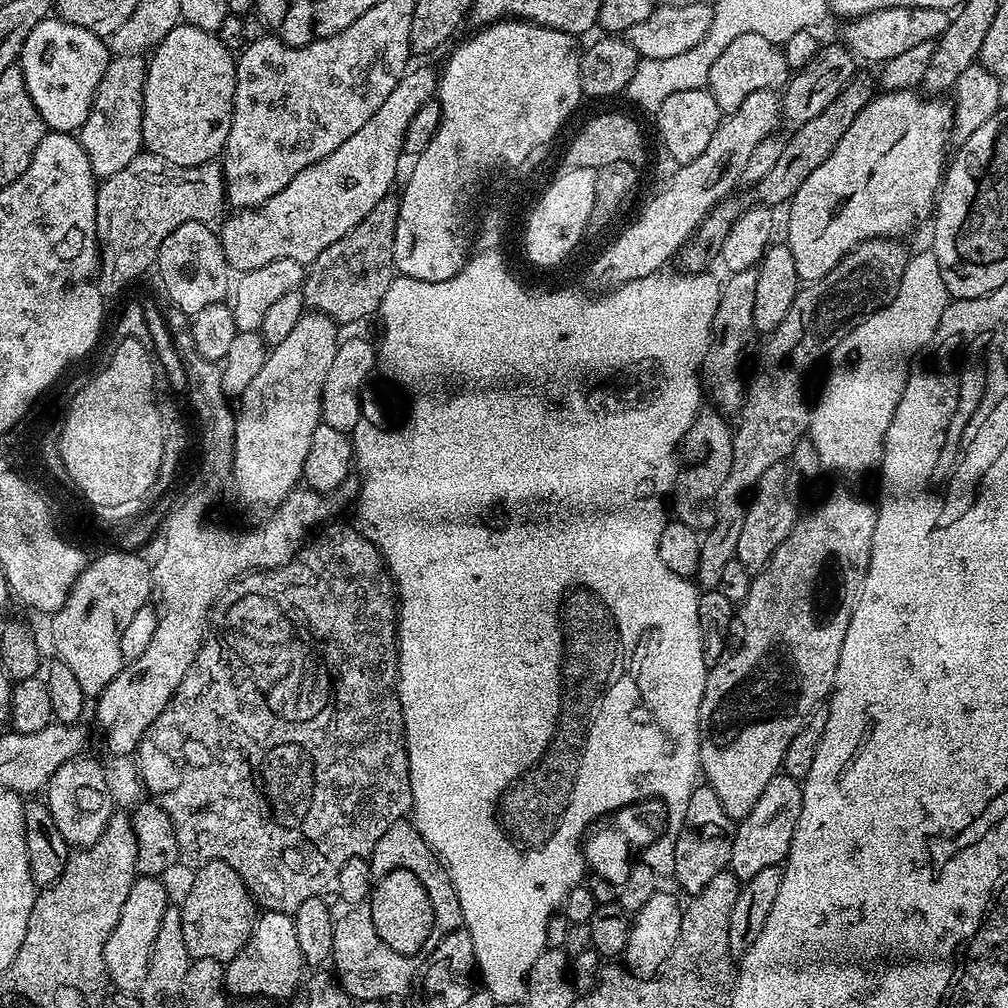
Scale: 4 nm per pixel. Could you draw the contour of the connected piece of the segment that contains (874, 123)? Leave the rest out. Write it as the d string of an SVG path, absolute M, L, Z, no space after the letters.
M916 90L881 91L874 95L858 118L850 122L850 130L842 134L830 158L826 158L826 162L822 162L802 186L798 186L786 208L786 243L801 281L811 282L830 274L840 259L864 240L904 238L919 220L927 221L933 215L946 171L944 151L950 148L952 131L952 105L940 100L943 99L929 98Z

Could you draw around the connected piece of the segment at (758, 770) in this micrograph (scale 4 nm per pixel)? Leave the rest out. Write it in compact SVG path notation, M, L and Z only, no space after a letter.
M832 492L817 508L812 508L808 513L801 515L795 526L786 534L782 546L774 550L774 554L761 572L752 576L746 598L738 605L738 628L744 631L744 637L740 640L740 649L731 656L725 655L719 662L713 663L708 670L706 678L706 690L702 694L702 706L700 707L700 771L707 787L718 794L718 802L722 802L722 810L733 820L739 822L754 810L754 802L758 802L758 797L762 790L766 790L766 782L770 778L781 775L786 750L790 748L790 742L794 742L794 734L802 730L802 726L808 720L809 714L815 708L821 707L832 695L834 678L838 670L838 654L842 650L842 638L846 638L846 626L850 626L852 611L856 605L856 596L860 592L862 582L868 573L870 566L870 554L872 553L872 539L874 538L874 526L876 525L876 508L868 505L866 501L859 500L856 496L851 496L848 492Z

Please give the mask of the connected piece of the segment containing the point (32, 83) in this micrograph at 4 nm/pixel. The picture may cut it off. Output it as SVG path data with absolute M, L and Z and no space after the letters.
M59 18L38 22L30 31L19 56L18 66L26 78L26 88L34 106L42 114L45 129L54 132L79 133L92 109L94 94L110 59L103 39L82 26L74 26Z

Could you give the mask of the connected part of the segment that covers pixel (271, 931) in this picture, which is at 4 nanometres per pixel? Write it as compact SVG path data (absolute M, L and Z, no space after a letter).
M261 911L246 946L224 964L224 986L232 998L273 996L276 1000L284 1000L294 995L296 987L299 984L301 987L305 980L306 965L298 947L298 934L294 934L294 922L287 912Z

